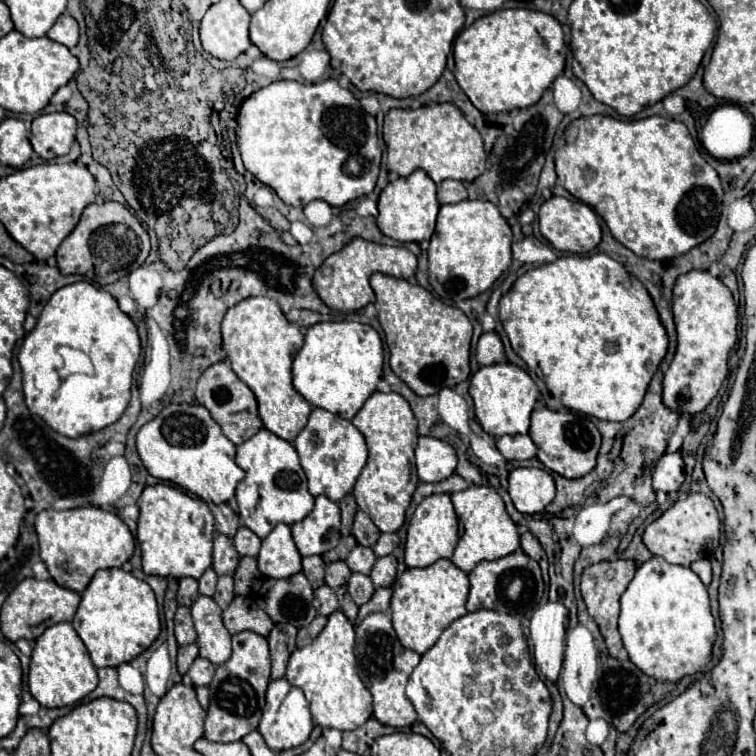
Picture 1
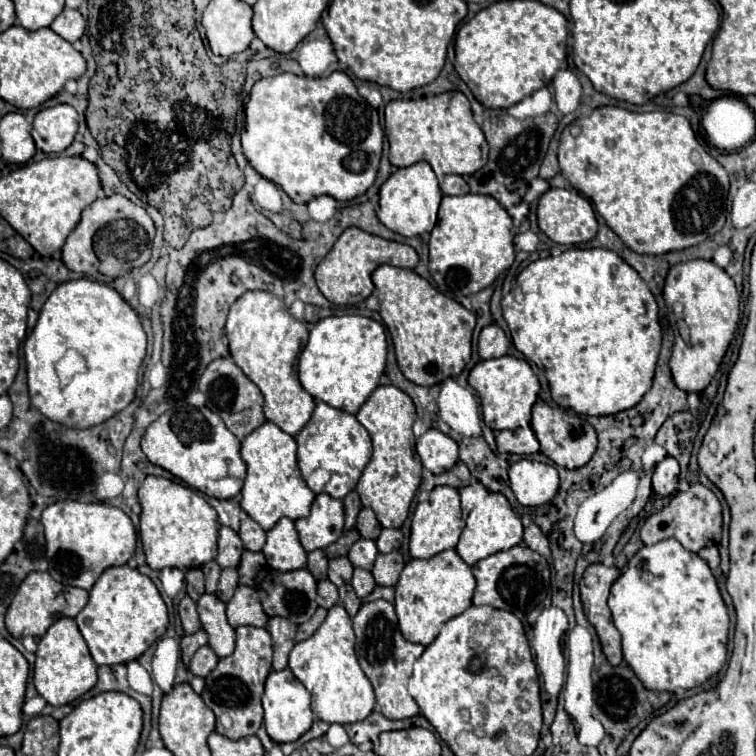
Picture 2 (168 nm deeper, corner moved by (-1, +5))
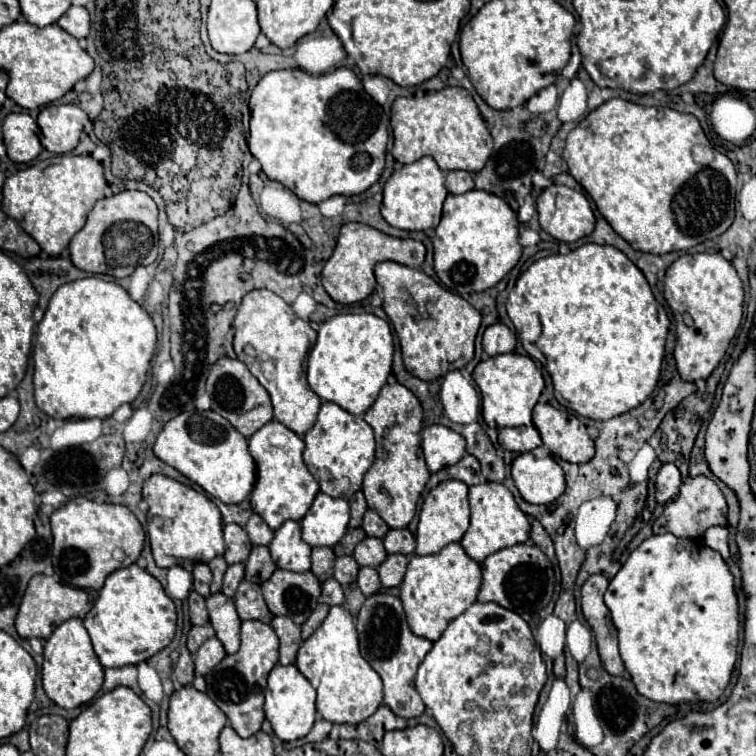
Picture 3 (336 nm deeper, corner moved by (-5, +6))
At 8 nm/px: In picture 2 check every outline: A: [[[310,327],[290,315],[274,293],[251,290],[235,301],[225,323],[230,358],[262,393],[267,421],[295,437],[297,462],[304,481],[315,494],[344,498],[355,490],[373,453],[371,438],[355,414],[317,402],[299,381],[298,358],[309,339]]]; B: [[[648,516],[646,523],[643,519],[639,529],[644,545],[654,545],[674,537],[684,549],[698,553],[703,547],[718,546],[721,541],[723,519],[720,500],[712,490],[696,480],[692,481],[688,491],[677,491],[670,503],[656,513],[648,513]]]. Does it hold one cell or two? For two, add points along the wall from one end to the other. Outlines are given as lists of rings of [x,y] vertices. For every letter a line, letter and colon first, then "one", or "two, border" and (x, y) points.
A: two, border (317, 402), (311, 412), (311, 417), (295, 436)
B: one

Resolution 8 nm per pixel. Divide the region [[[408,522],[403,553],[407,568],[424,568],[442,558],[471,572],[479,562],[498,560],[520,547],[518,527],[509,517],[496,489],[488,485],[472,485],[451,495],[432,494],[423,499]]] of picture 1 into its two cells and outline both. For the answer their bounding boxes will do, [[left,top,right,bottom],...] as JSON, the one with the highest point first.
[[450,485,520,572],[403,494,461,568]]

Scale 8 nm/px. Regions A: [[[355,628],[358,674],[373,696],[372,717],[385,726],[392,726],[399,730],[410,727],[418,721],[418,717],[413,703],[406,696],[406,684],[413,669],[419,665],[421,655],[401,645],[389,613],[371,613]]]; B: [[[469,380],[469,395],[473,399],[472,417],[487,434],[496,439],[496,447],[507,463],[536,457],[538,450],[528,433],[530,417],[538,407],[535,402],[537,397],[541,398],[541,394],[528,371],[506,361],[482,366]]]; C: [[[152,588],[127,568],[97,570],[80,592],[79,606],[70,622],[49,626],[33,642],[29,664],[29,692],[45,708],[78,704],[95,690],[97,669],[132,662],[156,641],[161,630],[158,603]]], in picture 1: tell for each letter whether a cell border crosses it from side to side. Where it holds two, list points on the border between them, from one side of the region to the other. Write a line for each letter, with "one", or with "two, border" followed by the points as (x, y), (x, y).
A: one
B: two, border (527, 435), (520, 433), (506, 434), (496, 439)
C: two, border (71, 621), (70, 623), (84, 644), (92, 663), (98, 668)

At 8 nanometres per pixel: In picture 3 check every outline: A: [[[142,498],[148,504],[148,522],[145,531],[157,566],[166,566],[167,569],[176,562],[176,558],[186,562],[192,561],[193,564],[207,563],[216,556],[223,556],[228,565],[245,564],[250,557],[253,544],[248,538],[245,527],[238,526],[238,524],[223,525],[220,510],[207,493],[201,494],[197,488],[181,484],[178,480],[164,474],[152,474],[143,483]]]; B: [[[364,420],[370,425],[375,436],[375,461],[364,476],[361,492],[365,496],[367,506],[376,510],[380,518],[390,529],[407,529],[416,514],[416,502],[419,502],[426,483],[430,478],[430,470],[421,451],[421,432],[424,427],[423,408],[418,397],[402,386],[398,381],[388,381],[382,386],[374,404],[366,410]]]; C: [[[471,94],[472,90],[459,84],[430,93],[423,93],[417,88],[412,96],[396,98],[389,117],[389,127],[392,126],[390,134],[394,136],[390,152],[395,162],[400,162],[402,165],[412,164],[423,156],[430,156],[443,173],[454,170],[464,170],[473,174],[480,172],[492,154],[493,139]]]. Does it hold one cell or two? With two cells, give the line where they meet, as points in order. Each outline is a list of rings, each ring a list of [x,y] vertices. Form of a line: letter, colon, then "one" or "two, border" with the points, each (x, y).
A: two, border (223, 525), (223, 540), (223, 555)
B: one
C: one

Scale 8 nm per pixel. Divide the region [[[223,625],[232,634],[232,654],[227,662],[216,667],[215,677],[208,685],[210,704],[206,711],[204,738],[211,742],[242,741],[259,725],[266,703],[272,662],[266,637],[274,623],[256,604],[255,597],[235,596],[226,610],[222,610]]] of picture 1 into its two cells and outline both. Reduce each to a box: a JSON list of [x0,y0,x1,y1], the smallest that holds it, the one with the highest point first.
[[222,596,274,637],[204,631,271,743]]

